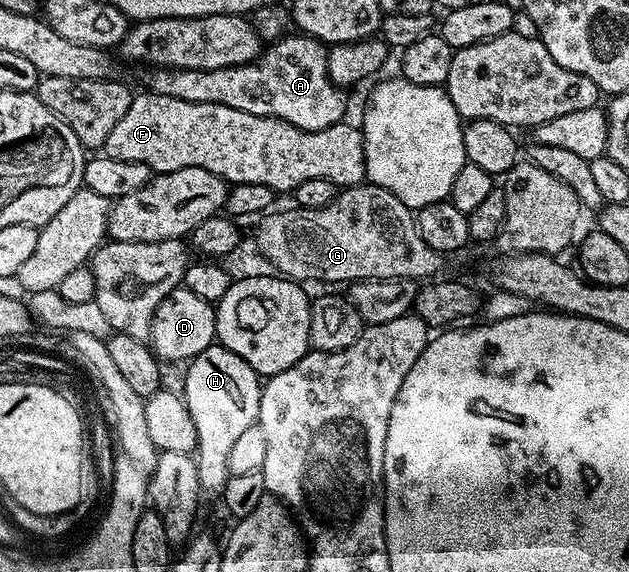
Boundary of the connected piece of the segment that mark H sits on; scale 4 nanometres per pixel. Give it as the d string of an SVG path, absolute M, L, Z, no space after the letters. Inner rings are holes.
M221 345L204 349L204 353L189 360L187 367L190 368L186 371L186 384L180 387L180 391L196 425L200 485L203 492L218 493L231 475L228 457L232 453L232 445L236 445L244 429L257 424L263 384L258 372L252 369L252 365L248 365L248 361L244 361L244 357L236 357L232 349Z

